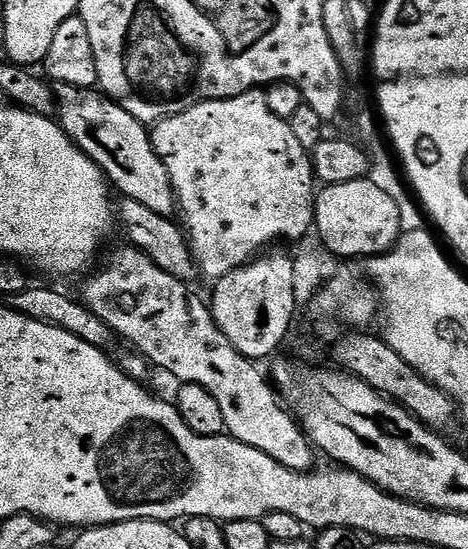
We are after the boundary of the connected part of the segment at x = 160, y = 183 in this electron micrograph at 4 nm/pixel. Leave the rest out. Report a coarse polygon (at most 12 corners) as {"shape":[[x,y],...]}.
{"shape":[[63,84],[56,119],[125,199],[175,215],[147,125]]}

